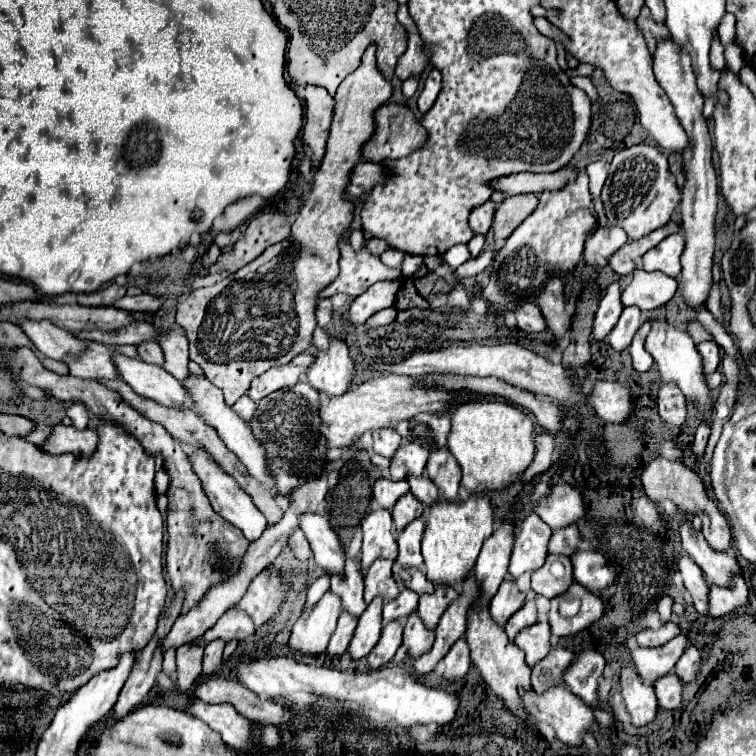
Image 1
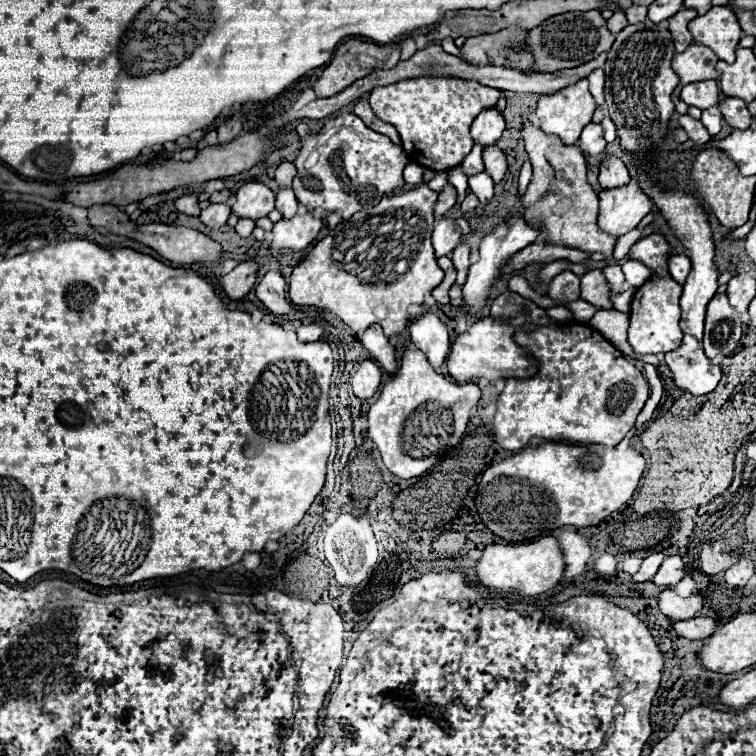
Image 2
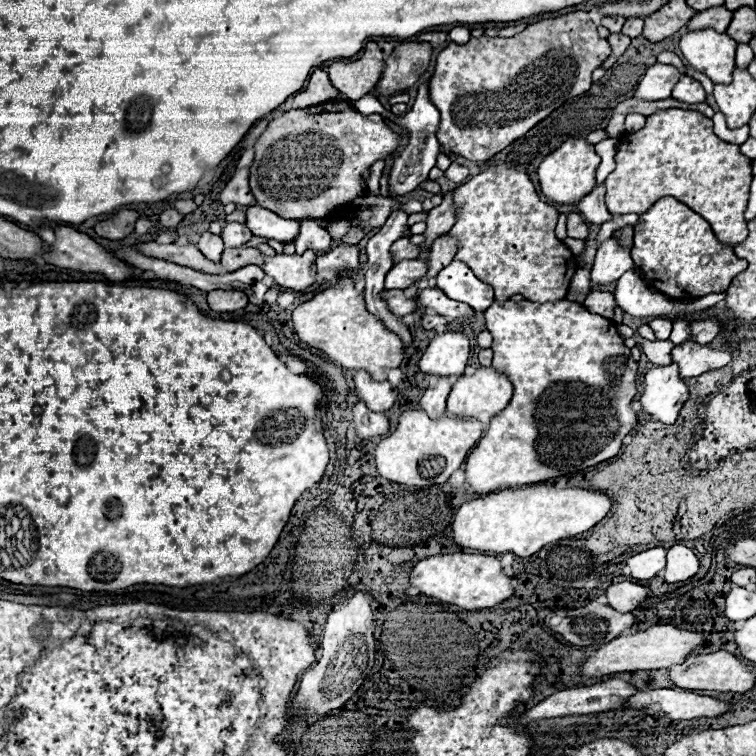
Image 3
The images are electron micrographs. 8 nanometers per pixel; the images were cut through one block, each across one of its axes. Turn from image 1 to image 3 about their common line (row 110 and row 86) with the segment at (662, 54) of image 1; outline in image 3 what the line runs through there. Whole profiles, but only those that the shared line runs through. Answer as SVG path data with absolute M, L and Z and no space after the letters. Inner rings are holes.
M682 76L680 82L672 90L672 98L686 104L700 104L706 100L706 92L698 80L690 76Z

